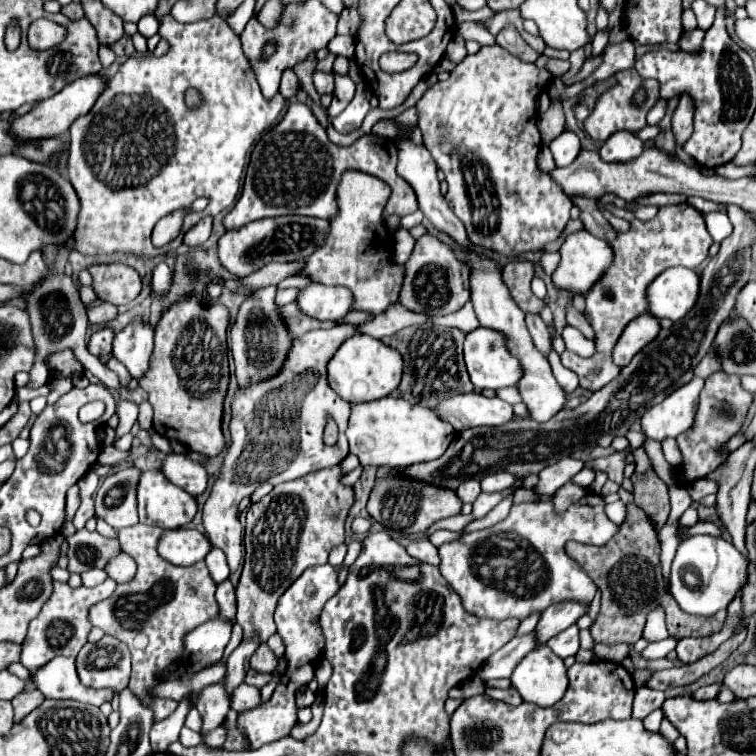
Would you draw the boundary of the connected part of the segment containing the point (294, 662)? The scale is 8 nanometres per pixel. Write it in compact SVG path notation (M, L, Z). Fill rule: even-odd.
M325 563L325 565L305 569L303 575L285 591L285 595L281 595L277 611L275 611L275 623L277 623L277 633L283 637L285 647L287 647L285 649L287 669L281 675L281 681L277 683L271 699L265 705L239 713L237 723L239 723L239 727L243 727L247 731L251 749L259 749L267 743L283 739L295 727L295 723L297 723L295 695L301 687L305 687L313 681L317 661L325 647L325 637L323 637L323 631L319 625L319 615L323 611L323 605L339 591L339 587L341 585L337 581L335 567Z

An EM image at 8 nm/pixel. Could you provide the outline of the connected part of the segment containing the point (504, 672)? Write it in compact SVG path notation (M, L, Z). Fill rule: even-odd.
M535 631L515 637L511 639L505 647L501 647L501 651L493 653L481 667L479 675L481 679L489 681L489 679L509 679L513 669L517 667L517 663L533 649L537 649L537 639L535 639Z

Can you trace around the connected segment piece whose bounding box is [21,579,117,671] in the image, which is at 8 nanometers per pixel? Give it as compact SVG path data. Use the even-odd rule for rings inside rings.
M105 579L97 587L69 587L67 583L53 581L53 595L47 599L47 603L41 607L39 615L29 623L29 633L23 643L21 663L29 671L41 669L45 663L49 663L53 657L59 655L77 655L81 647L87 643L87 635L91 631L91 623L87 619L87 611L91 605L99 603L101 599L107 599L115 591L117 583L113 579Z

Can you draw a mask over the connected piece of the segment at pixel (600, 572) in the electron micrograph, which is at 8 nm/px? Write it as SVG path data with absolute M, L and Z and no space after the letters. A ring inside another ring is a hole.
M627 505L627 517L619 525L617 535L597 549L569 549L569 555L573 555L585 571L591 575L599 591L603 593L601 599L601 611L599 619L591 627L591 635L595 643L629 643L633 645L637 639L641 639L645 615L653 607L665 607L667 615L667 631L671 637L707 637L721 629L721 623L725 621L725 611L719 611L715 617L695 617L685 615L681 607L677 607L677 601L669 595L669 589L663 585L661 577L661 565L659 565L659 543L657 533L647 519L647 515L635 505Z

